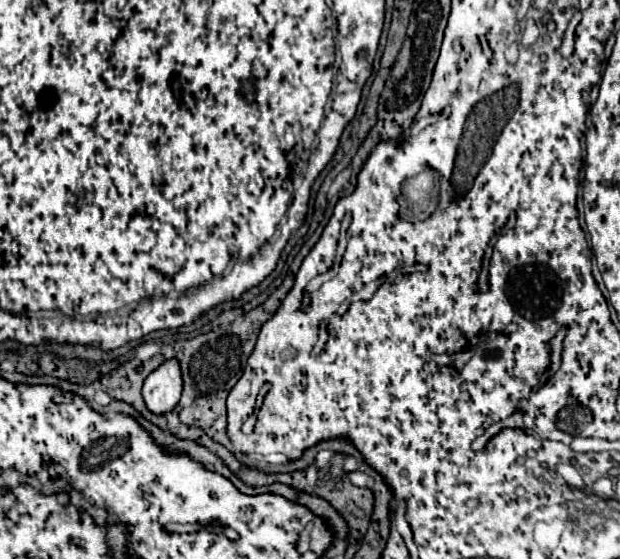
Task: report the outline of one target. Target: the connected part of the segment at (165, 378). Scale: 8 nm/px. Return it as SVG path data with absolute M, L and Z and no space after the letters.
M177 359L163 361L143 383L143 399L151 413L171 411L181 397L181 367Z

